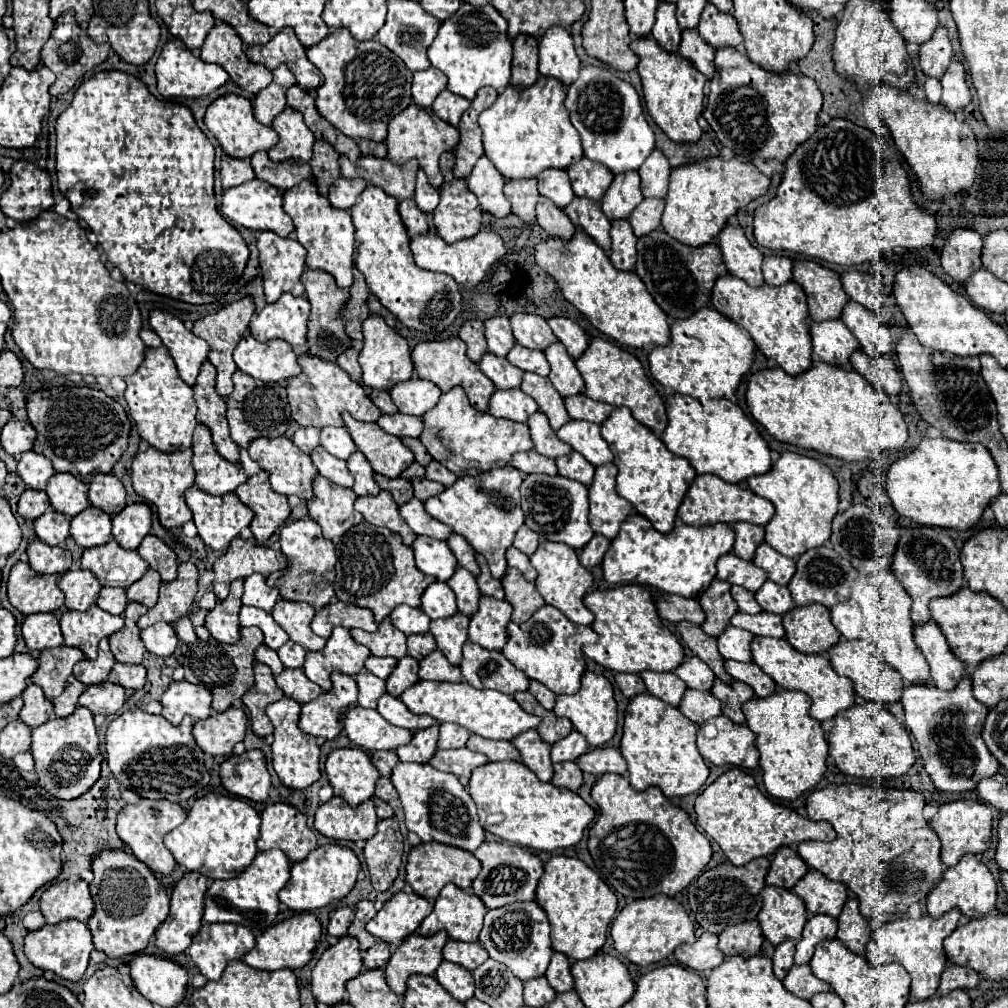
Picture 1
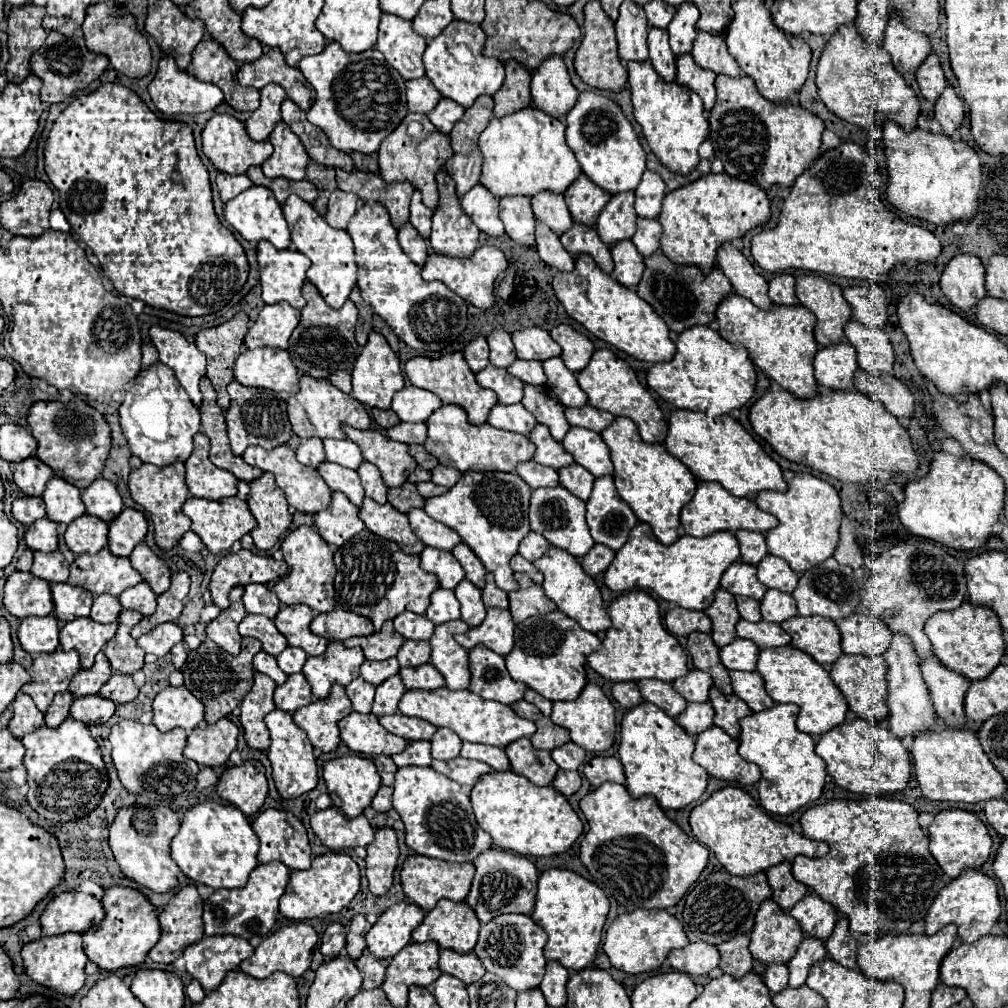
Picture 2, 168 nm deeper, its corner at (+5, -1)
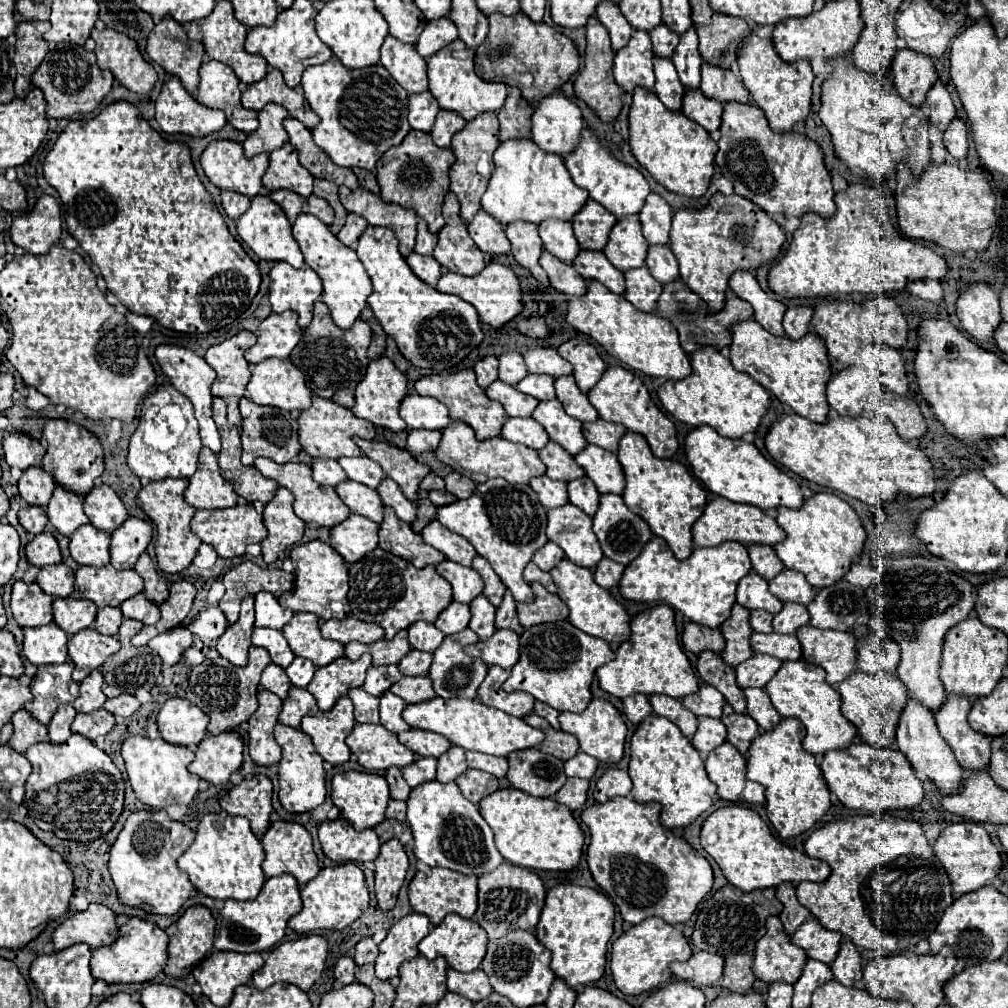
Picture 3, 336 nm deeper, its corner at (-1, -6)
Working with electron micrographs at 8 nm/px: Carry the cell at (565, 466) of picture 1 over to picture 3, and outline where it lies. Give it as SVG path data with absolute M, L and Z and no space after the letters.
M583 476L579 480L571 480L567 484L567 490L569 490L569 502L571 504L579 506L589 516L593 516L597 512L599 492L597 492L593 480L589 480L587 476Z

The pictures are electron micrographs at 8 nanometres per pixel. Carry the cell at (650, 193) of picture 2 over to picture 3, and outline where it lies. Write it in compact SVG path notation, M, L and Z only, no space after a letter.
M651 192L645 200L643 210L639 212L643 236L647 238L649 244L669 244L671 218L673 218L673 210L667 204L667 200Z

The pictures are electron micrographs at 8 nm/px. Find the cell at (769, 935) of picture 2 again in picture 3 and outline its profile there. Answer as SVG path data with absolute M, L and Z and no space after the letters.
M769 916L767 934L757 942L753 972L759 980L771 982L789 982L795 984L803 972L807 952L795 946L785 934L779 916Z

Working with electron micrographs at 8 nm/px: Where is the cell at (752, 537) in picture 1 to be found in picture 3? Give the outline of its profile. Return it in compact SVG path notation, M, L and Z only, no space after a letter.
M749 544L747 546L749 550L749 558L751 558L751 564L753 564L753 570L763 576L765 580L771 580L775 574L779 574L783 570L783 564L781 560L777 558L773 546L763 546L763 544Z

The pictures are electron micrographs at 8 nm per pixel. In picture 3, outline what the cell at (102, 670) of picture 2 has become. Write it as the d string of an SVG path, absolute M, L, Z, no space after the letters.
M93 670L93 674L89 674L83 682L81 682L81 694L79 698L75 698L73 708L77 712L93 712L97 708L101 708L107 700L107 696L103 694L103 672L101 670Z

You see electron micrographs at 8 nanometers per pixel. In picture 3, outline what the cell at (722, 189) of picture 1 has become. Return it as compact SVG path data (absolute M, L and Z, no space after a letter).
M717 192L705 208L681 208L673 214L671 250L679 262L681 280L709 304L709 310L721 308L731 272L753 270L761 262L775 258L783 242L785 234L779 224L739 194L725 196Z

